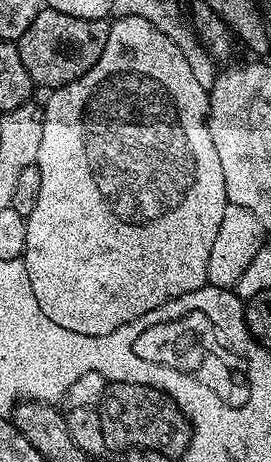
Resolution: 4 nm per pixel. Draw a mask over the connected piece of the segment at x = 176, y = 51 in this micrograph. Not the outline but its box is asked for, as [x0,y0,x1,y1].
[21,17,228,335]

